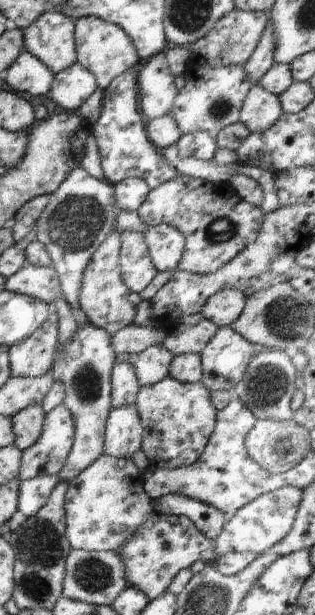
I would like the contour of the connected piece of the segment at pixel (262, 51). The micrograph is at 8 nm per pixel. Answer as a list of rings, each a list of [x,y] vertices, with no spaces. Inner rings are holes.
[[[269,18],[265,32],[262,34],[259,46],[251,55],[251,58],[244,66],[244,71],[252,80],[252,85],[258,84],[263,75],[274,65],[274,54],[276,49],[276,40],[274,35],[274,25]]]

